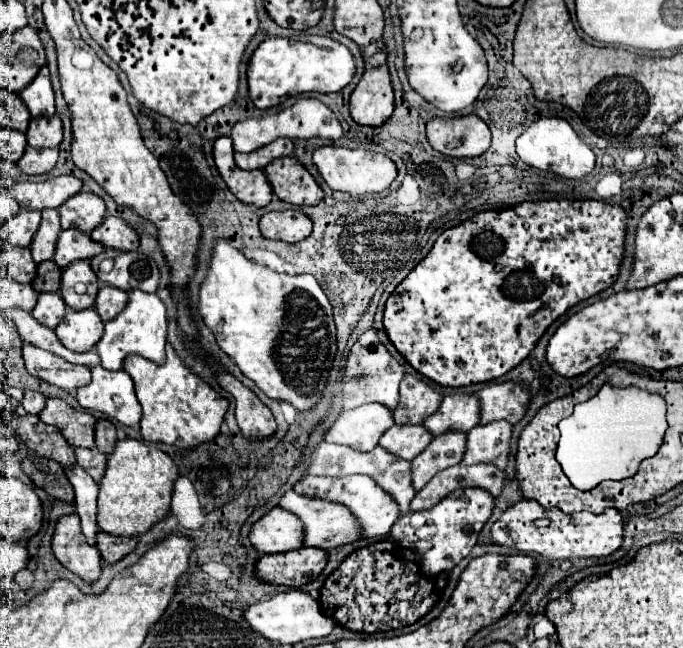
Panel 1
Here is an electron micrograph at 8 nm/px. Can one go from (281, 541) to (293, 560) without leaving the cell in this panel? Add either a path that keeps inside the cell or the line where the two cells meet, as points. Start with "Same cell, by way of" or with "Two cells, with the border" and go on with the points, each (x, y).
Two cells, with the border (259, 556), (276, 553), (287, 553), (288, 551), (294, 551), (294, 549), (301, 549), (304, 546)

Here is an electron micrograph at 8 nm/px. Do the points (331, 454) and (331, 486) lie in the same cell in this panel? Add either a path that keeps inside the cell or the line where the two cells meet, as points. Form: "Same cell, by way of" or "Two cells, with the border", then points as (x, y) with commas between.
Two cells, with the border (307, 475), (347, 477), (348, 475), (362, 474), (372, 477), (385, 492), (389, 493), (389, 496), (393, 497), (393, 500), (397, 501), (401, 517)

